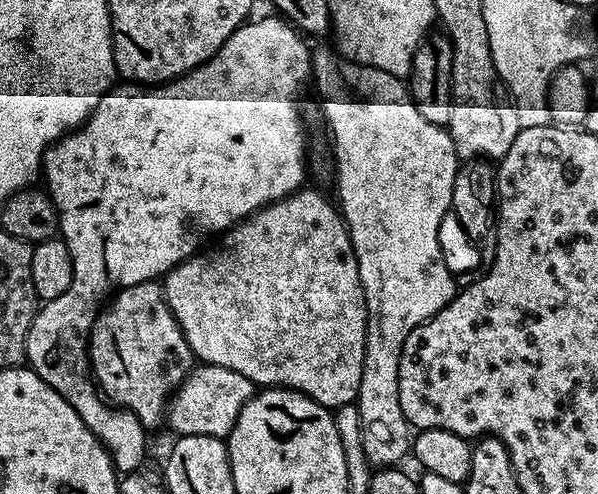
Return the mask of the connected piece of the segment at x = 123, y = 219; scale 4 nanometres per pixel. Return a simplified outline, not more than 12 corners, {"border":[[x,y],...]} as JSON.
{"border":[[247,20],[42,157],[72,287],[26,361],[137,473],[90,372],[119,289],[303,188],[312,49]]}

